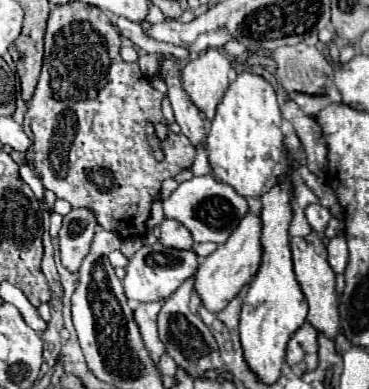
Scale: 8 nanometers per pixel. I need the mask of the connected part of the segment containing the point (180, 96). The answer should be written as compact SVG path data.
M162 59L162 73L168 85L168 97L170 97L176 121L182 127L182 135L186 135L194 147L200 147L208 135L208 121L200 117L198 109L194 107L194 103L188 99L186 91L182 89L180 67L172 63L170 59Z

